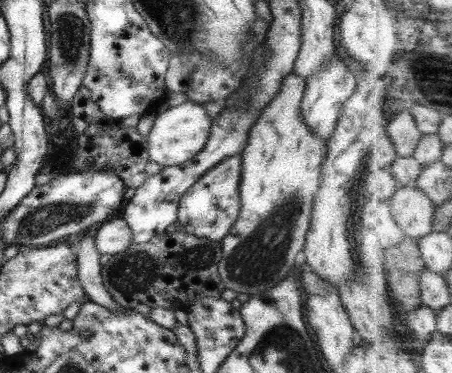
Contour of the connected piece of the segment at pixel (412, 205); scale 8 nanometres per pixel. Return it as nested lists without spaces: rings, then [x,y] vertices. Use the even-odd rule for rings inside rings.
[[[398,187],[388,201],[393,226],[412,239],[420,239],[434,231],[436,206],[422,189]]]

